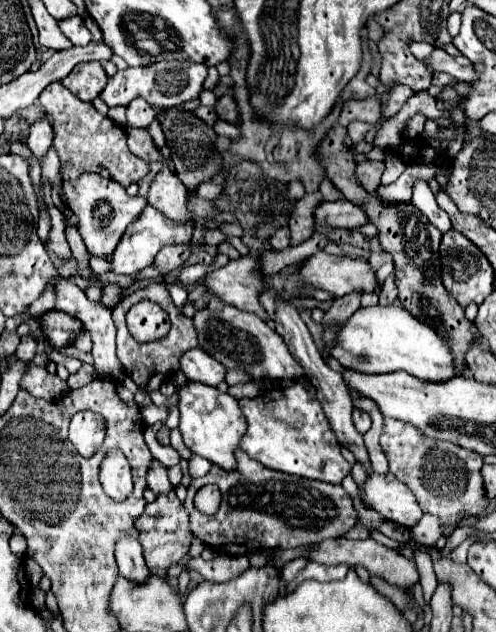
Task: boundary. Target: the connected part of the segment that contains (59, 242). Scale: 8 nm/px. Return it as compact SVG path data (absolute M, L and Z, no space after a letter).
M49 207L49 215L51 215L51 233L47 237L47 245L61 259L67 259L71 255L71 249L69 249L69 243L65 241L65 219L63 219L63 213L57 207Z

